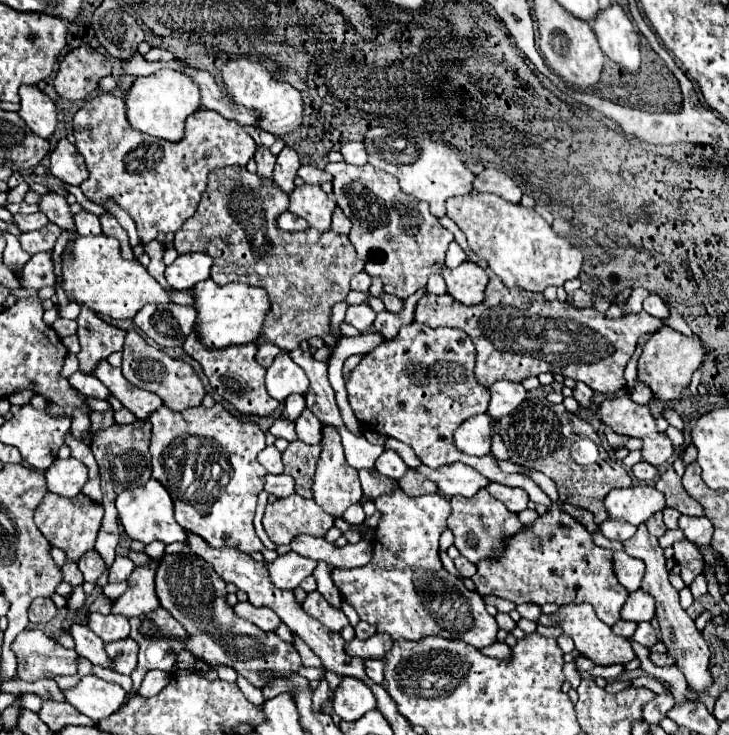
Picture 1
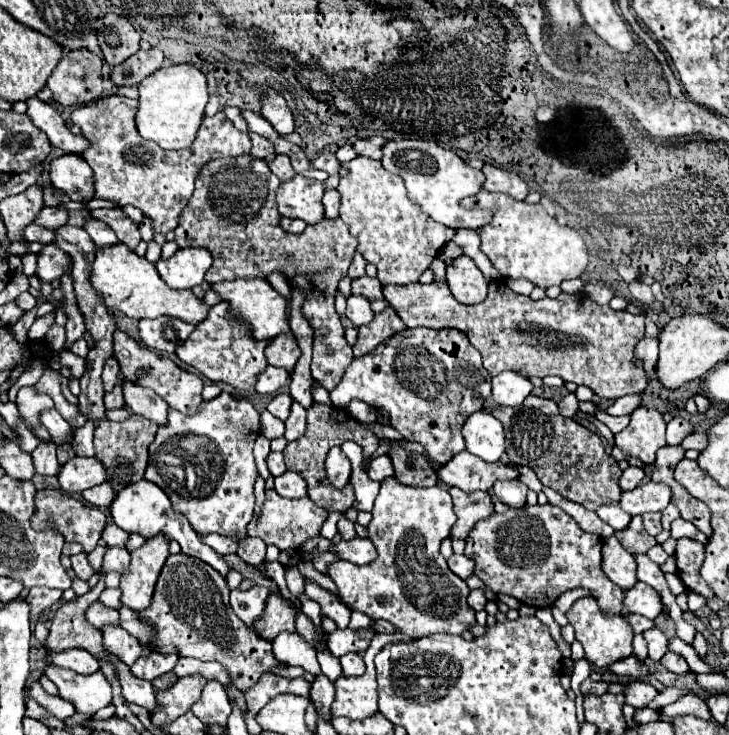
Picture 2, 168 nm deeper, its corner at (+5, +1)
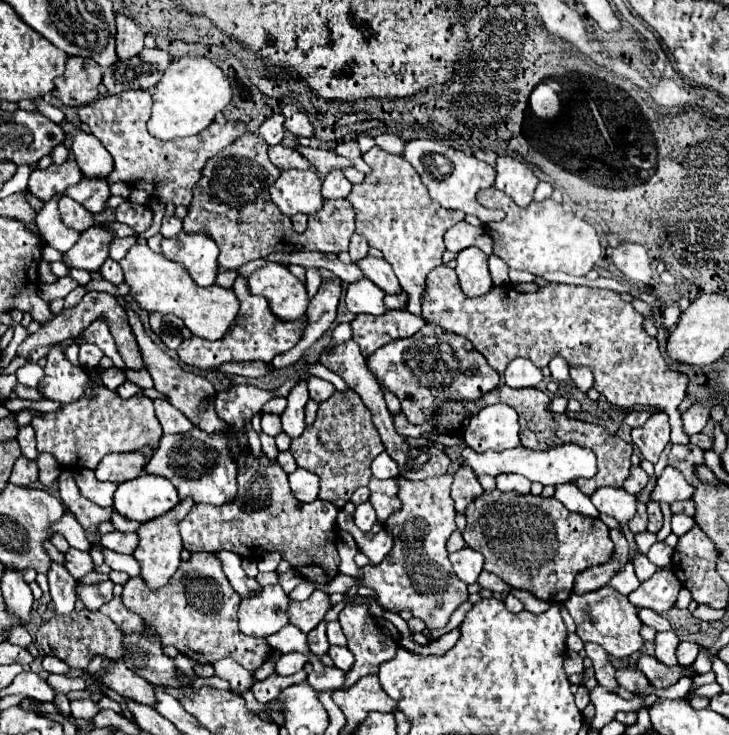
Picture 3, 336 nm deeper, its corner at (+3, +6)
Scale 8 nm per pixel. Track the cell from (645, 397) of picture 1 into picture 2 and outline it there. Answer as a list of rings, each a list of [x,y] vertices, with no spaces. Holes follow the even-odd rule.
[[[657,336],[653,338],[643,338],[639,344],[637,344],[637,358],[641,360],[641,366],[647,370],[647,372],[653,372],[655,364],[657,364],[657,354],[659,354],[659,340]]]

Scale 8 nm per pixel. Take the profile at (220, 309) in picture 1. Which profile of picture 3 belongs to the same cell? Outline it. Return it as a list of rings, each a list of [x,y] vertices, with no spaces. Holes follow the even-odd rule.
[[[267,263],[247,279],[251,295],[263,295],[275,317],[295,321],[305,315],[309,305],[305,283],[295,279],[285,265]]]

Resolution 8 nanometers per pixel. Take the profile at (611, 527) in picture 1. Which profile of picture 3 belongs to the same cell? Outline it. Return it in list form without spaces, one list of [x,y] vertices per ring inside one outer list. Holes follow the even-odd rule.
[[[601,487],[591,495],[591,501],[599,509],[599,513],[615,517],[621,525],[627,525],[629,519],[635,515],[637,499],[629,495],[625,489]]]

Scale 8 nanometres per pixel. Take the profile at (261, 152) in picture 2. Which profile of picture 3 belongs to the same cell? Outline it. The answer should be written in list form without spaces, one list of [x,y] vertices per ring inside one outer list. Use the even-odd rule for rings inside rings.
[[[275,113],[275,115],[271,115],[271,117],[259,127],[259,133],[257,133],[257,135],[259,135],[261,139],[265,139],[267,145],[279,145],[281,139],[283,139],[283,133],[285,133],[285,129],[283,129],[283,115]]]

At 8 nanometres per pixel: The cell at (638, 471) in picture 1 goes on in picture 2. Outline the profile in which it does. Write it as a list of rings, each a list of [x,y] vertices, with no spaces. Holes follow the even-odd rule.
[[[629,466],[629,468],[623,472],[623,476],[619,478],[619,486],[621,486],[623,492],[625,492],[625,490],[633,490],[633,488],[637,488],[637,486],[643,482],[643,478],[645,478],[643,468],[633,468],[633,466]]]

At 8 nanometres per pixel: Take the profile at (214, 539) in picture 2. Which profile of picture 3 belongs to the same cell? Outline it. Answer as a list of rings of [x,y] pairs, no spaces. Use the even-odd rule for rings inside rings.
[[[185,499],[175,509],[171,509],[169,513],[143,523],[139,527],[139,531],[137,531],[139,545],[137,545],[135,553],[133,553],[133,557],[139,561],[139,565],[141,565],[141,577],[143,577],[145,585],[151,591],[157,591],[159,587],[163,587],[169,581],[169,577],[175,573],[175,569],[179,567],[179,561],[181,561],[179,553],[183,549],[181,535],[179,535],[179,523],[187,517],[187,513],[191,511],[193,505],[195,505],[193,499]]]

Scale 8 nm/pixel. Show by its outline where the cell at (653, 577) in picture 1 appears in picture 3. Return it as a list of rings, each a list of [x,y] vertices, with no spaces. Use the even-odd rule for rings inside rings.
[[[637,503],[637,515],[629,521],[629,529],[633,533],[643,533],[647,531],[647,509],[645,509],[645,503]]]

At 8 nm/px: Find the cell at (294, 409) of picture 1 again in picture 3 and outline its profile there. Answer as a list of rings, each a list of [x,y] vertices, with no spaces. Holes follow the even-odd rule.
[[[275,395],[275,397],[263,407],[263,413],[277,413],[277,415],[281,415],[281,413],[285,411],[285,405],[287,405],[287,399]]]

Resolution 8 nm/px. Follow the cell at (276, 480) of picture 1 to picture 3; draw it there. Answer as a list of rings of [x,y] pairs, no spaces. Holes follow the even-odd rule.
[[[297,467],[289,475],[289,487],[299,501],[313,501],[317,499],[317,493],[319,493],[319,479],[313,473]]]

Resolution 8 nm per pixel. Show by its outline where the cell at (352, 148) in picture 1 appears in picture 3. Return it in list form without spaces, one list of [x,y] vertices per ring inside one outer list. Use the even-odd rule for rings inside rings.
[[[383,133],[383,135],[377,135],[377,137],[375,137],[375,145],[377,145],[377,147],[383,147],[383,151],[391,151],[393,155],[401,155],[405,141],[399,139],[397,135]]]

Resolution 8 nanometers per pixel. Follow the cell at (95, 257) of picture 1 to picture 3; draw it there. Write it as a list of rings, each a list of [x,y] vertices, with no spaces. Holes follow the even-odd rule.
[[[135,243],[123,261],[119,261],[123,269],[125,283],[129,285],[131,297],[139,303],[141,309],[149,313],[163,313],[163,315],[177,315],[185,321],[193,335],[203,339],[221,339],[231,323],[239,313],[239,301],[231,289],[223,287],[199,287],[191,281],[187,271],[179,263],[167,261],[161,253],[153,253],[147,245]]]

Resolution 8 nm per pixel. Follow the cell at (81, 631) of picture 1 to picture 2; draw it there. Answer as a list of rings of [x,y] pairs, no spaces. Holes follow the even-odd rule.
[[[111,656],[111,662],[117,666],[117,676],[123,688],[123,696],[127,702],[133,702],[137,706],[143,706],[149,714],[157,708],[157,690],[153,688],[151,682],[135,678],[131,674],[131,670],[127,668],[127,664],[121,664],[121,660],[117,656]]]

